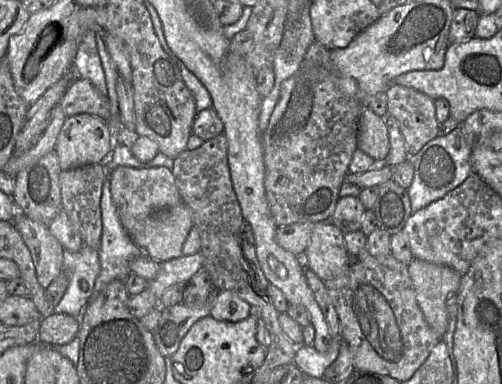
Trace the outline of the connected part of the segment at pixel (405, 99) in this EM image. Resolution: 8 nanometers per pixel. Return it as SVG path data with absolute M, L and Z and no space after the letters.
M391 85L385 92L387 114L394 117L403 136L408 157L439 135L435 100L410 87Z

